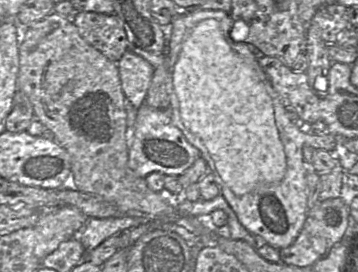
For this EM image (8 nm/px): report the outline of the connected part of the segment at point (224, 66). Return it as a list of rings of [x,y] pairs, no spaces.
[[[206,18],[201,20],[190,31],[188,31],[187,37],[183,42],[178,59],[174,66],[173,88],[179,100],[181,120],[186,128],[199,137],[207,147],[208,157],[205,161],[211,169],[211,172],[214,174],[216,182],[220,185],[222,195],[233,208],[240,222],[253,235],[262,237],[266,243],[276,249],[290,246],[302,230],[308,215],[307,173],[309,170],[309,164],[304,160],[303,147],[304,145],[310,145],[315,149],[334,151],[338,144],[336,136],[331,133],[315,135],[311,132],[304,132],[293,123],[287,115],[287,110],[283,105],[279,94],[275,91],[268,77],[260,67],[258,58],[246,44],[243,44],[243,42],[235,42],[231,38],[229,28],[225,37],[224,25],[216,18]]]

